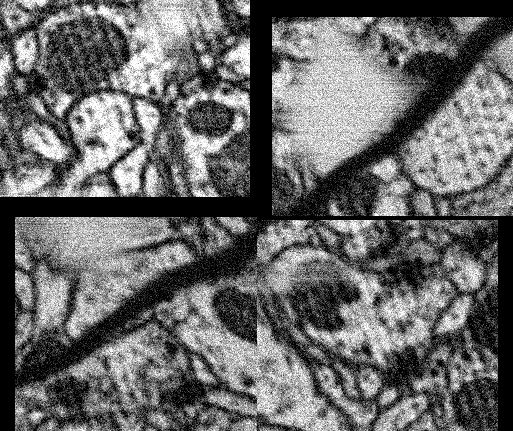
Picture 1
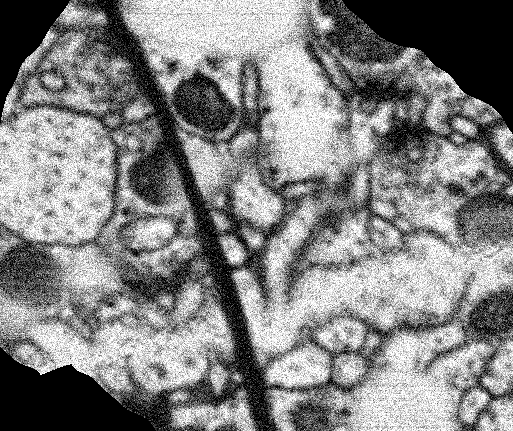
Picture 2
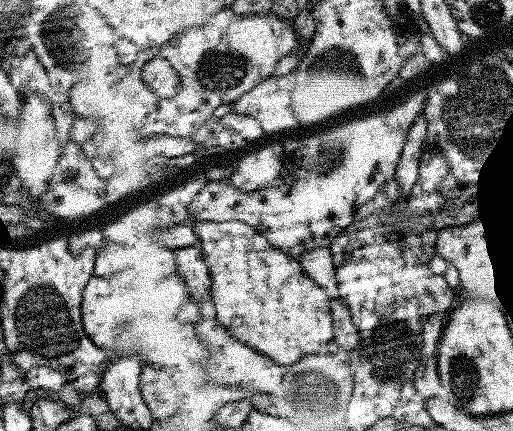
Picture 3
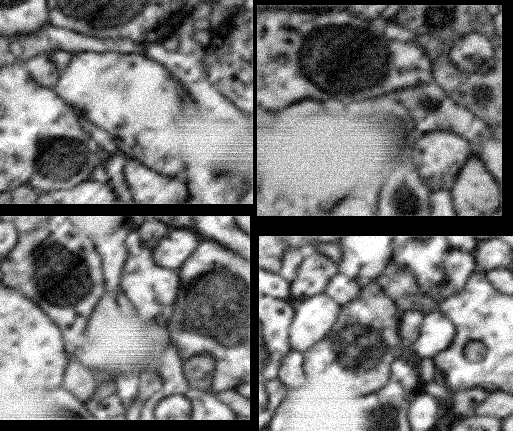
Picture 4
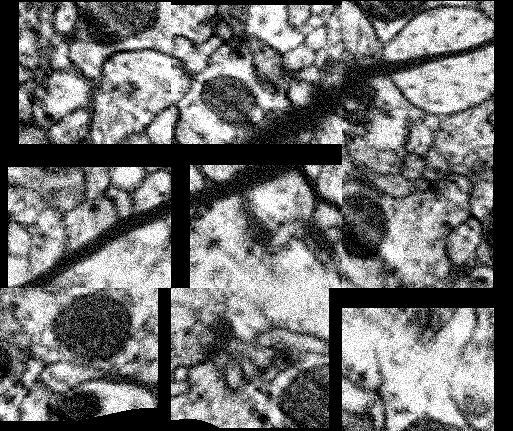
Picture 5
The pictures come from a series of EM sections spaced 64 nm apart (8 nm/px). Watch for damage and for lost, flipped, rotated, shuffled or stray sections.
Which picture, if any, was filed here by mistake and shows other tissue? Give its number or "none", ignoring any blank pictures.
none

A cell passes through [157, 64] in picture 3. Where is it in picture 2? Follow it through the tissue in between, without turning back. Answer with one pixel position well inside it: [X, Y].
[150, 232]

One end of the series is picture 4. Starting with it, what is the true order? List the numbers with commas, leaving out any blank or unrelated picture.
4, 2, 5, 3, 1

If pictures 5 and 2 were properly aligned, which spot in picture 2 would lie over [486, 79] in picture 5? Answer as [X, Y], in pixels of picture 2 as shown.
[36, 123]

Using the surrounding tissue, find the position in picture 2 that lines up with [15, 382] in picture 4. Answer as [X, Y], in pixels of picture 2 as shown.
[44, 212]

